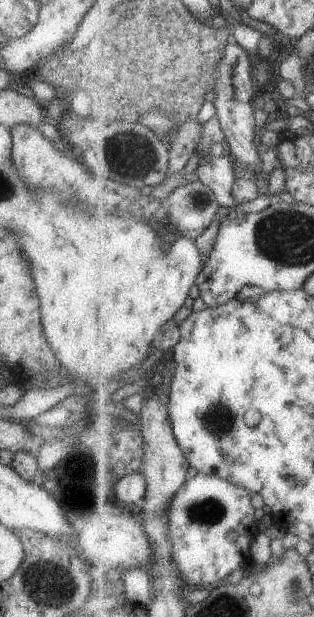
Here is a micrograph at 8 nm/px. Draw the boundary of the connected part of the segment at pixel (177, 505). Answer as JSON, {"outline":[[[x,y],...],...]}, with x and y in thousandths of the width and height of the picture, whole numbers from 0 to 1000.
{"outline":[[[631,770],[583,791],[570,801],[551,807],[545,823],[538,823],[538,865],[551,875],[551,891],[557,891],[557,911],[570,914],[583,934],[602,940],[605,947],[697,947],[717,942],[723,934],[761,921],[774,921],[806,912],[806,878],[825,862],[825,846],[812,836],[812,820],[799,809],[806,802],[787,791],[742,784],[736,778],[707,776],[688,771]]]}

